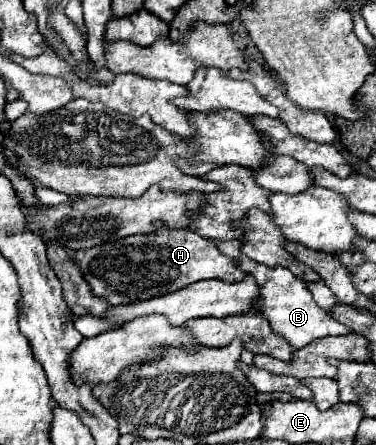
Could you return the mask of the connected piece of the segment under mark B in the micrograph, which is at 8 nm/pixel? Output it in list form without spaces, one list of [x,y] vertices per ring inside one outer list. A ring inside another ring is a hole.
[[[242,257],[234,261],[246,275],[252,275],[258,281],[260,287],[260,301],[258,301],[258,311],[268,319],[270,327],[274,329],[274,333],[278,333],[280,337],[284,337],[294,349],[302,349],[304,345],[312,343],[314,339],[320,337],[328,337],[328,335],[346,335],[350,333],[350,329],[346,329],[346,325],[334,321],[332,317],[326,315],[324,309],[320,309],[310,291],[306,289],[306,283],[300,281],[298,277],[294,277],[290,273],[290,269],[270,269],[266,265],[258,265],[256,261],[252,261],[250,257]]]

